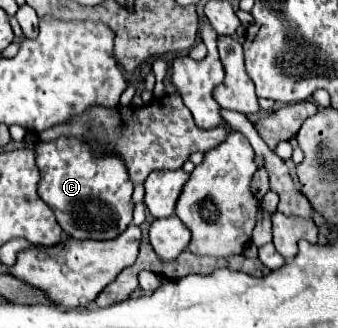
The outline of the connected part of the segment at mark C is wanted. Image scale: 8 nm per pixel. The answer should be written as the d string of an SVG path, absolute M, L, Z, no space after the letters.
M70 138L36 142L34 152L42 174L38 194L54 210L64 234L70 234L76 240L112 240L126 230L132 222L134 186L118 156L94 158L86 144Z

